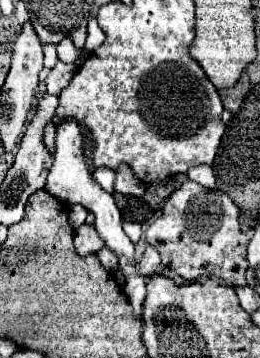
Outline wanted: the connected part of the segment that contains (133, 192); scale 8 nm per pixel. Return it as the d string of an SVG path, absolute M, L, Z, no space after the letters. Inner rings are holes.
M120 166L116 170L116 186L114 186L114 190L122 192L122 194L130 194L130 196L142 196L144 194L142 182L136 180L136 176L132 174L132 170L128 166Z

